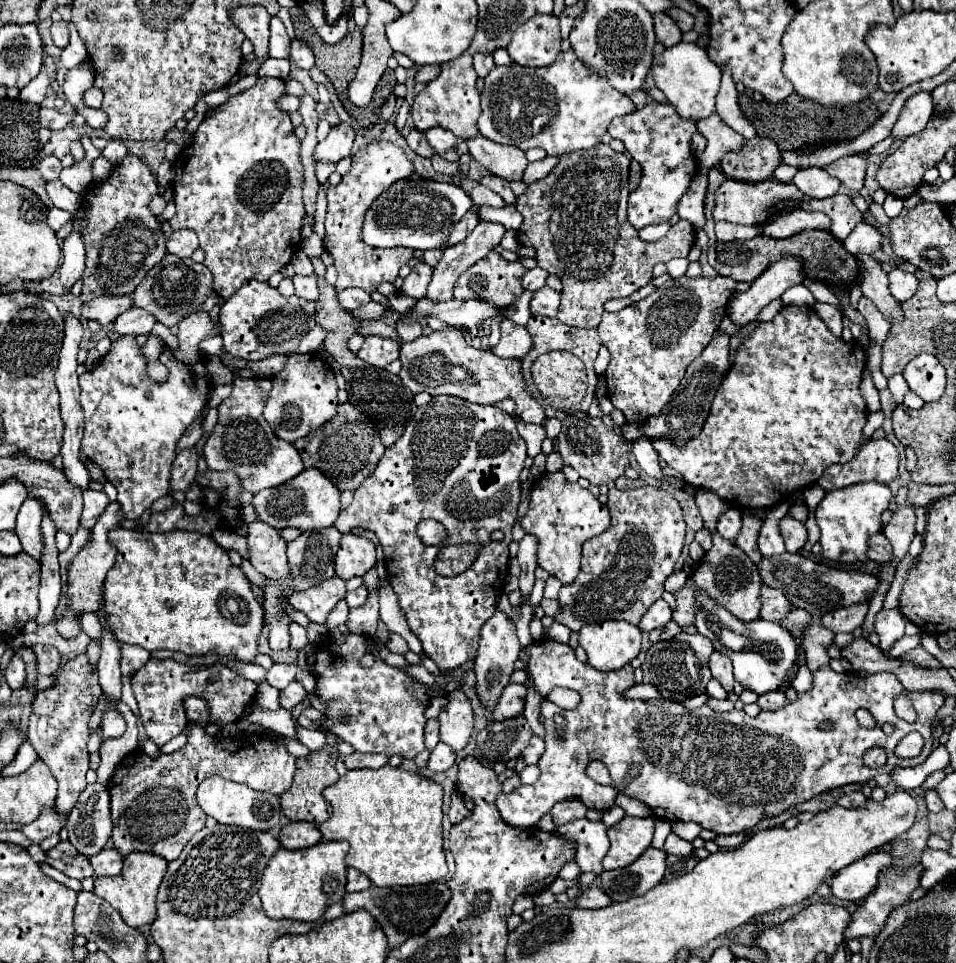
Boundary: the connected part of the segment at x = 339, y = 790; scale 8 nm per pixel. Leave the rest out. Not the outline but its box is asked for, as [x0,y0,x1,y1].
[319,766,447,886]

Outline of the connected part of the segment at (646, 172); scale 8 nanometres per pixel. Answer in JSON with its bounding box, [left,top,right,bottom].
[609,104,697,230]

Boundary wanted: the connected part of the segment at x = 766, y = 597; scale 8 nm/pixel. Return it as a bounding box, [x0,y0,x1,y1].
[761,584,791,622]

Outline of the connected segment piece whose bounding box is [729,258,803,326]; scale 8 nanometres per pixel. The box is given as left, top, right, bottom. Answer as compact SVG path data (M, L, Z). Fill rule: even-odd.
M785 258L783 262L775 262L771 270L765 270L763 276L759 276L747 292L735 294L729 302L729 318L735 326L745 326L753 320L757 320L759 312L779 298L783 290L803 282L803 268L795 258Z

